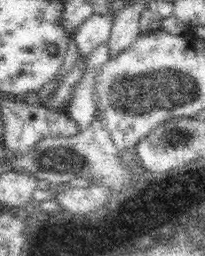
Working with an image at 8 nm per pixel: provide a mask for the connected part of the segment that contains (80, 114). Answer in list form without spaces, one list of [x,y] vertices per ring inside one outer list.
[[[102,44],[89,55],[83,74],[73,87],[73,96],[67,110],[70,119],[78,124],[81,131],[86,130],[95,119],[94,88],[97,84],[97,75],[100,67],[108,60],[108,46]]]

